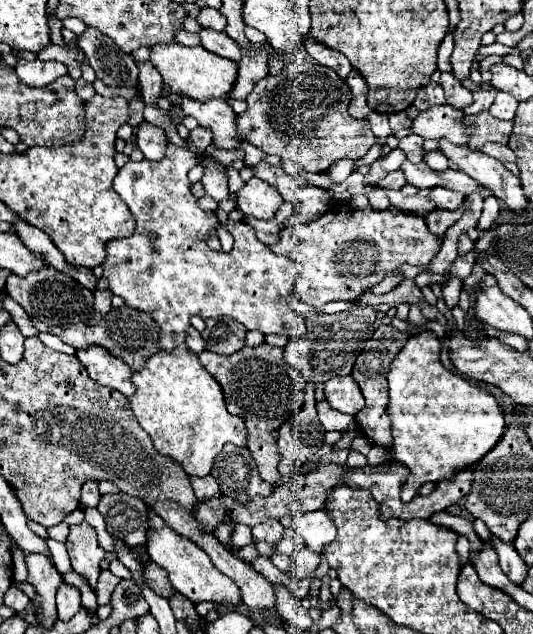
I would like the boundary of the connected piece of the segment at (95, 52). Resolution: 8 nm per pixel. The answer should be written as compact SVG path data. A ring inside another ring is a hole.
M86 28L76 36L76 44L84 50L88 64L96 70L98 78L108 86L136 86L138 68L130 54L114 44L112 38L102 34L98 28Z

